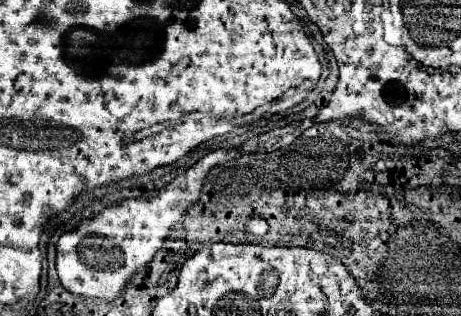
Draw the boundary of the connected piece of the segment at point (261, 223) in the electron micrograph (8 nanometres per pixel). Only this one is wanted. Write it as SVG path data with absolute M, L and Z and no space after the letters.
M261 217L251 219L251 221L247 223L247 231L253 233L253 235L259 235L259 237L263 237L263 235L267 233L267 229L269 229L269 225L267 225L267 221L261 219Z

